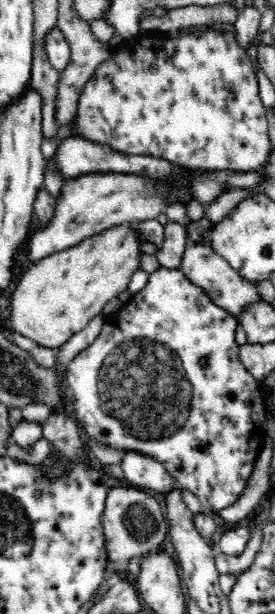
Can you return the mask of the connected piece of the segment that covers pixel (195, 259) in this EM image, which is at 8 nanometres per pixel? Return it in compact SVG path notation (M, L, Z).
M187 240L186 249L182 253L180 262L180 269L187 275L188 279L206 289L216 305L223 306L234 315L240 313L242 306L248 305L250 301L256 301L257 299L256 288L252 287L252 284L248 283L248 281L242 279L242 276L206 243L200 244Z

